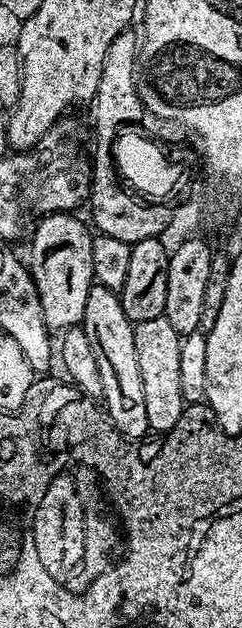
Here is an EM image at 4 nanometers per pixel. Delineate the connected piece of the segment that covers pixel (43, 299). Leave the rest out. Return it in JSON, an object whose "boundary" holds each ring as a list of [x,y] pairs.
{"boundary":[[[49,212],[31,230],[33,247],[29,250],[27,265],[39,292],[39,304],[43,304],[43,320],[53,332],[64,332],[81,325],[83,308],[87,308],[87,292],[95,285],[91,268],[94,235],[89,234],[90,227],[85,227],[77,216],[73,212]]]}

